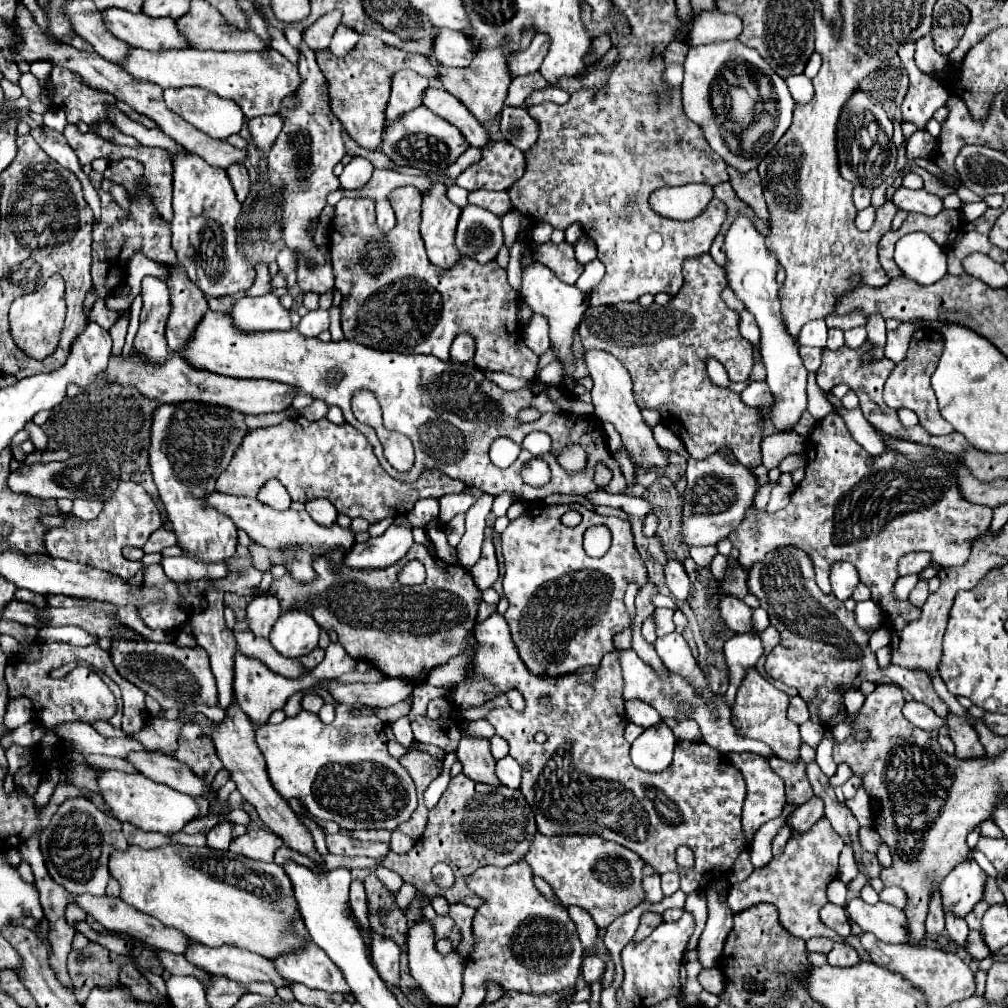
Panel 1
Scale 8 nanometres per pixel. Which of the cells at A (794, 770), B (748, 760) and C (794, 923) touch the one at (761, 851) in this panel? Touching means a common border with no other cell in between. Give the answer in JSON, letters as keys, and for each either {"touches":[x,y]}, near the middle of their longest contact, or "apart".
{"A":{"touches":[792,803]},"B":{"touches":[767,822]},"C":{"touches":[765,864]}}

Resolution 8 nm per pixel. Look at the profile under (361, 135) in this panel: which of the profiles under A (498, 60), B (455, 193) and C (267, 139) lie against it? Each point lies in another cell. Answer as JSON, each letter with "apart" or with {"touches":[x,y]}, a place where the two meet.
{"A":{"touches":[441,75]},"B":"apart","C":"apart"}

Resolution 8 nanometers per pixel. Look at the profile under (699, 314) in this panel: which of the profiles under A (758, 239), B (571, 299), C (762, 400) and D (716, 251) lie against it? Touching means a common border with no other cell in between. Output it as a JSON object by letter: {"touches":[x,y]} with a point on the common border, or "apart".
{"A":{"touches":[724,277]},"B":{"touches":[581,316]},"C":{"touches":[746,403]},"D":{"touches":[714,260]}}

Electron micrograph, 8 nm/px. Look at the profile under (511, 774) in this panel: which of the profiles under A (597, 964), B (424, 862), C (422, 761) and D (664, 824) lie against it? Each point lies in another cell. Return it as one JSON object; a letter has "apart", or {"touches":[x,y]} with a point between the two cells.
{"A":"apart","B":{"touches":[509,786]},"C":"apart","D":{"touches":[520,768]}}

